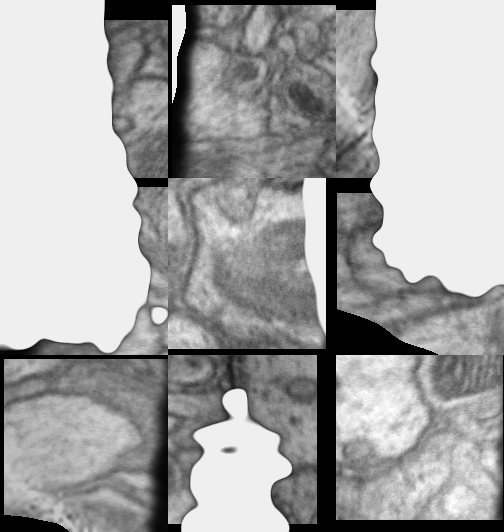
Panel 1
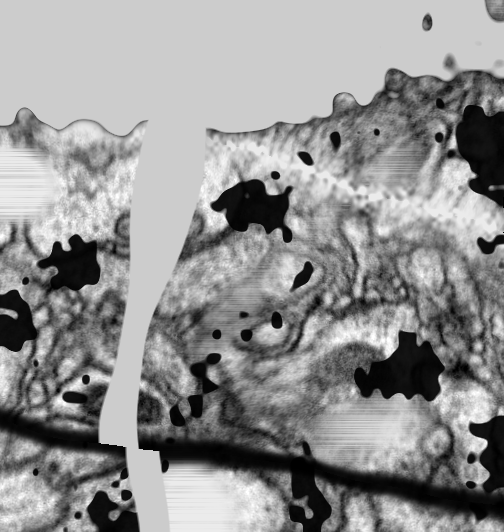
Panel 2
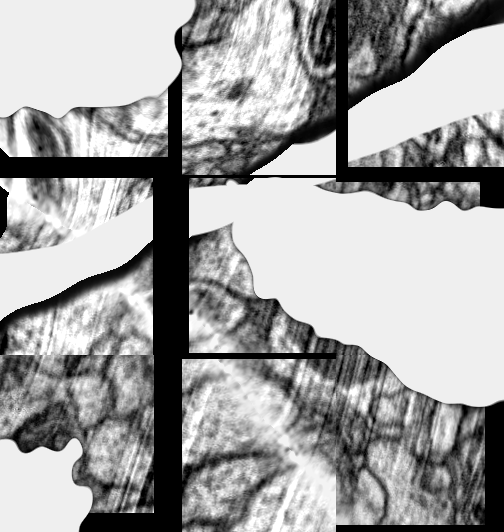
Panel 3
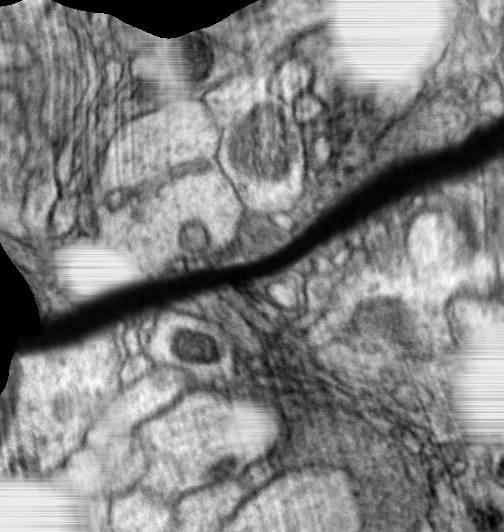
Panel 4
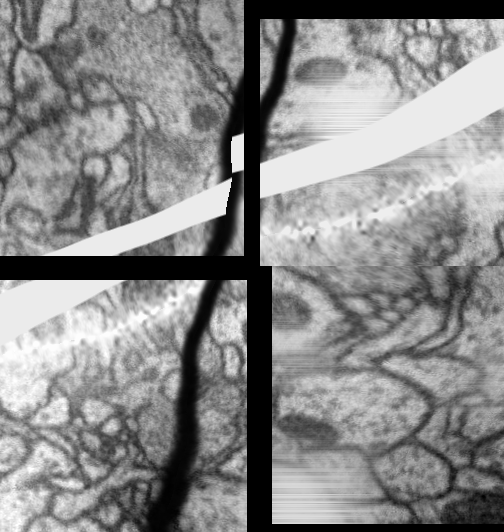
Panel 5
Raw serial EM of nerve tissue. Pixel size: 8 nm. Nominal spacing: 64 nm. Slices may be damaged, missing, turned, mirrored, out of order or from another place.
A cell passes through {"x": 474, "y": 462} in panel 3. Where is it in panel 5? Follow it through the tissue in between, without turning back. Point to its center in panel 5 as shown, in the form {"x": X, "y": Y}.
{"x": 54, "y": 416}

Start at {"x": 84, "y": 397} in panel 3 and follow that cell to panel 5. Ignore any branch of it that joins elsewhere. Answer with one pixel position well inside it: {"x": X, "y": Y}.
{"x": 484, "y": 422}

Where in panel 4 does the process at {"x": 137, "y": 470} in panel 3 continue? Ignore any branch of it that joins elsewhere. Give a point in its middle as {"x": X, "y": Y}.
{"x": 137, "y": 527}

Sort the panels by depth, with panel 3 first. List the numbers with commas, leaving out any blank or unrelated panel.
3, 1, 2, 4, 5

